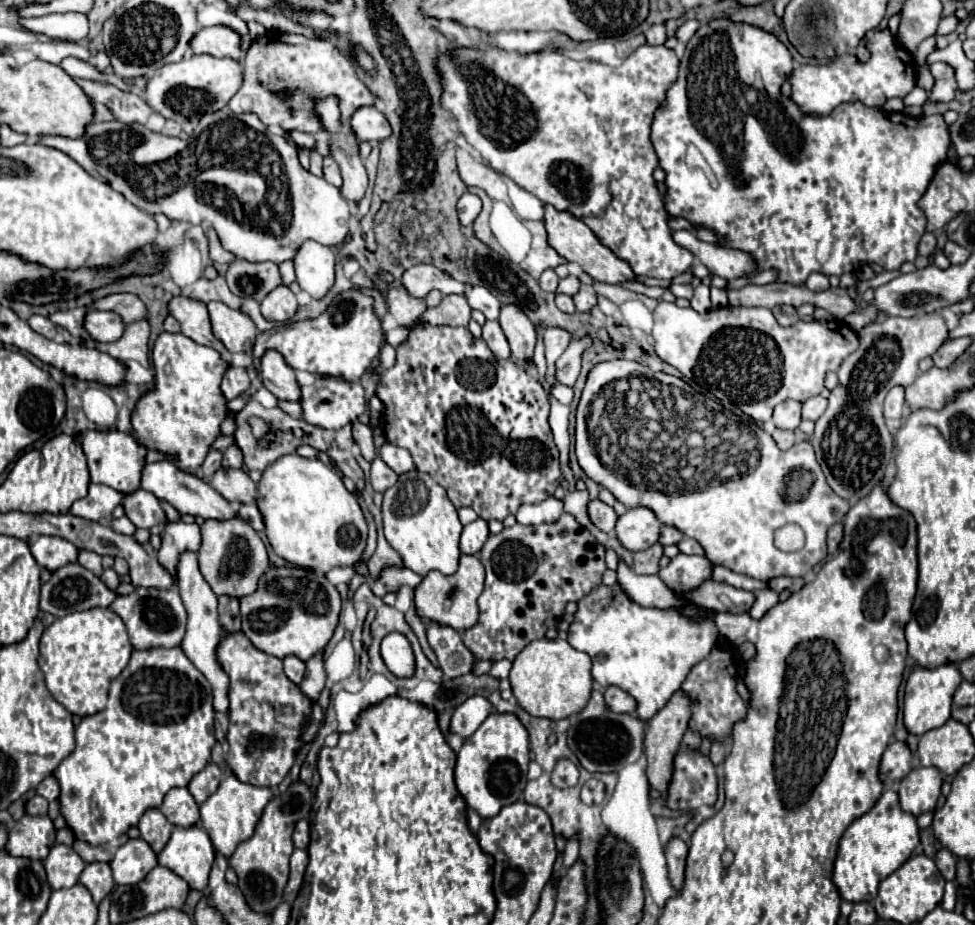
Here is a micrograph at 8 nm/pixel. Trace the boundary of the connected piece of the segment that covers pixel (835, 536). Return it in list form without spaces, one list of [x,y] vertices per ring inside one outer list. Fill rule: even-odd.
[[[836,523],[836,525],[830,527],[830,531],[828,531],[828,553],[830,553],[830,555],[836,553],[840,541],[842,541],[842,533],[844,533],[842,523]]]

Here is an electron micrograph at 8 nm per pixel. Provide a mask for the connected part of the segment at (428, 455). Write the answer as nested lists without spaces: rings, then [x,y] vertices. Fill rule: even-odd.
[[[414,327],[396,353],[396,365],[384,371],[376,387],[384,403],[386,441],[408,449],[416,469],[442,485],[458,509],[472,507],[484,521],[504,521],[522,503],[538,503],[554,495],[562,471],[548,425],[550,403],[544,387],[532,375],[510,359],[496,359],[486,341],[472,337],[466,327]]]

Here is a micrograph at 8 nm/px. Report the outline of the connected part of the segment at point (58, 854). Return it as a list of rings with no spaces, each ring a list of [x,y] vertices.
[[[54,845],[46,857],[46,873],[52,889],[64,889],[78,883],[86,863],[70,845]]]

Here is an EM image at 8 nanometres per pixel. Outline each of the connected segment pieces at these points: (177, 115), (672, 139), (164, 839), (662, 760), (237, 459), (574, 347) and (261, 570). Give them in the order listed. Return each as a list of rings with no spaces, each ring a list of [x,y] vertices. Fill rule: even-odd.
[[[192,55],[178,63],[156,69],[144,89],[144,101],[154,111],[172,121],[186,121],[194,115],[218,111],[228,105],[230,97],[242,85],[242,65],[234,59],[218,59],[212,55]]]
[[[724,17],[724,19],[714,19],[706,25],[702,25],[692,35],[692,39],[686,45],[684,57],[680,61],[678,81],[674,83],[674,87],[670,87],[666,101],[656,111],[656,117],[652,123],[652,143],[654,143],[656,155],[660,159],[660,167],[666,171],[666,185],[668,185],[666,199],[664,199],[666,209],[674,217],[684,217],[684,219],[692,221],[694,225],[714,229],[722,237],[724,245],[738,247],[742,251],[750,251],[754,255],[754,259],[758,259],[760,271],[774,267],[774,269],[778,269],[778,281],[784,281],[784,283],[788,283],[788,281],[790,283],[804,283],[806,277],[814,271],[824,273],[824,275],[850,273],[856,269],[856,265],[854,265],[856,261],[860,261],[860,265],[876,263],[886,271],[900,269],[902,263],[914,261],[918,255],[918,251],[916,251],[918,241],[926,231],[926,217],[916,203],[924,195],[924,191],[936,171],[936,165],[940,161],[946,161],[946,151],[950,145],[948,127],[946,127],[942,115],[922,115],[918,119],[908,117],[904,113],[888,115],[880,109],[872,109],[862,103],[842,103],[826,117],[804,115],[802,111],[798,111],[798,107],[792,99],[782,101],[780,87],[790,77],[790,71],[792,71],[792,57],[790,57],[790,51],[786,49],[786,45],[780,43],[776,35],[772,35],[756,25],[736,23],[736,21]],[[688,145],[694,145],[702,153],[704,161],[708,163],[708,167],[712,171],[712,179],[700,167],[686,163]]]
[[[148,809],[138,823],[140,837],[152,847],[154,853],[160,853],[162,847],[168,843],[170,833],[172,833],[172,823],[160,813],[160,809]]]
[[[678,689],[670,697],[670,701],[648,721],[646,739],[644,739],[644,751],[646,751],[646,757],[648,757],[646,775],[648,775],[648,781],[650,781],[650,787],[656,793],[666,791],[666,779],[670,779],[670,759],[674,757],[674,751],[678,751],[678,747],[682,743],[684,731],[688,729],[690,715],[692,715],[692,711],[690,711],[690,699],[686,697],[686,693],[682,689]]]
[[[238,445],[228,447],[228,451],[224,453],[222,465],[224,465],[224,467],[234,467],[234,469],[240,469],[240,467],[242,467],[242,451],[240,451]]]
[[[584,335],[574,341],[570,341],[568,349],[562,353],[562,357],[556,361],[556,379],[564,385],[574,385],[580,375],[580,361],[582,353],[592,345],[592,337]]]
[[[240,517],[228,519],[226,523],[208,519],[202,525],[202,547],[198,551],[198,563],[204,579],[208,581],[210,589],[220,595],[228,595],[240,599],[250,595],[258,587],[258,579],[266,573],[270,561],[266,553],[266,545],[258,537],[258,533]]]

